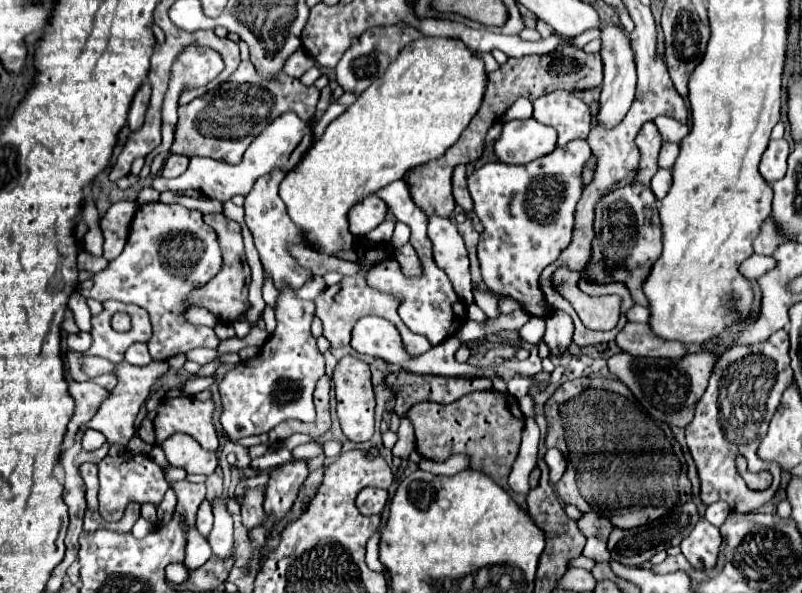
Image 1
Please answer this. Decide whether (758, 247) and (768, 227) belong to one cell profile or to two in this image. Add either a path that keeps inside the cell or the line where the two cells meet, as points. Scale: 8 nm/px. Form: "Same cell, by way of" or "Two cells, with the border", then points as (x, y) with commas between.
Same cell, by way of (761, 237)

